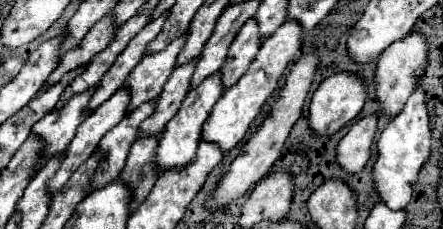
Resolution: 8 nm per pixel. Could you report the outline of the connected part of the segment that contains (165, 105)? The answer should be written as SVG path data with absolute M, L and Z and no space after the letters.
M194 59L190 63L184 63L184 65L174 69L174 73L170 75L168 83L164 85L162 95L158 97L156 113L152 117L148 117L140 125L140 135L162 133L164 125L174 117L174 113L178 113L182 101L186 99L186 93L190 91L190 77L194 73L194 65L196 63L198 63L198 59Z

